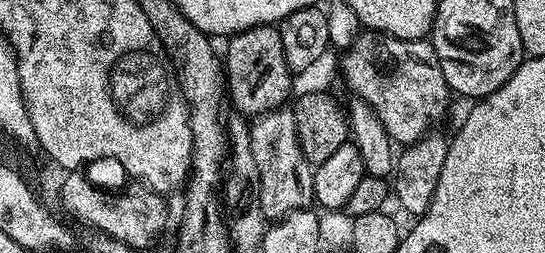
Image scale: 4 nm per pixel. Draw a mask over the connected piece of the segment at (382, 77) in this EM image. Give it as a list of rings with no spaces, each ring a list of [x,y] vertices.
[[[364,29],[341,55],[344,56],[340,59],[340,71],[349,89],[380,119],[393,144],[418,141],[435,124],[435,119],[443,117],[450,92],[431,42],[399,39]]]

